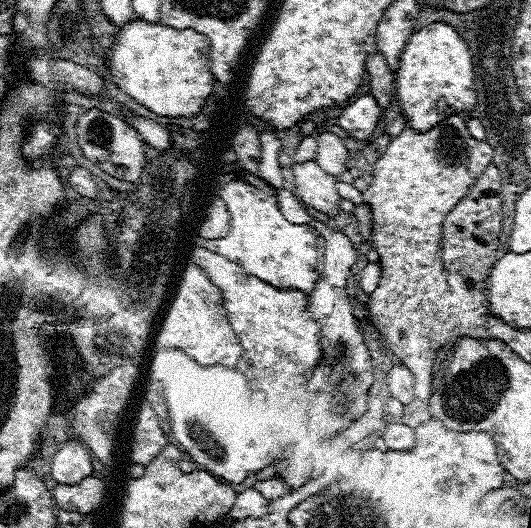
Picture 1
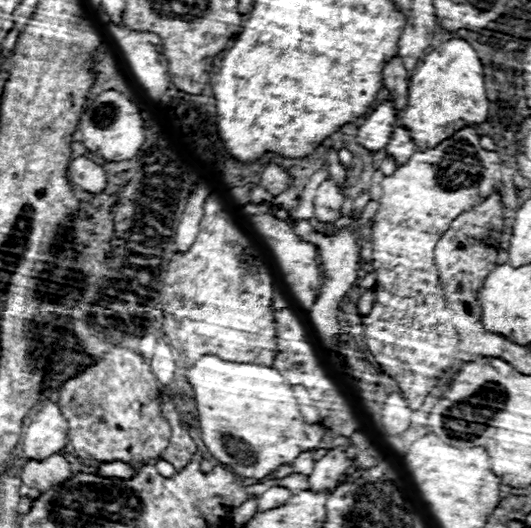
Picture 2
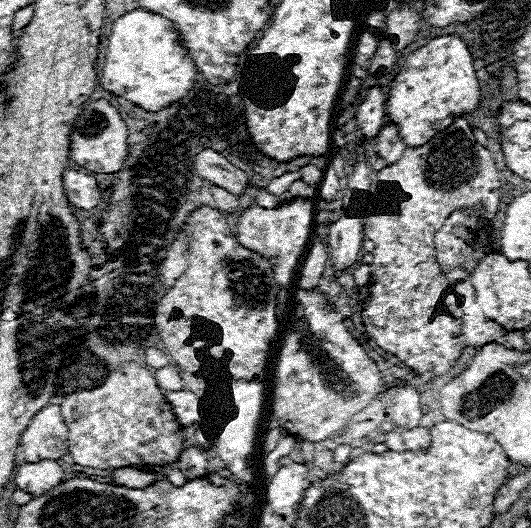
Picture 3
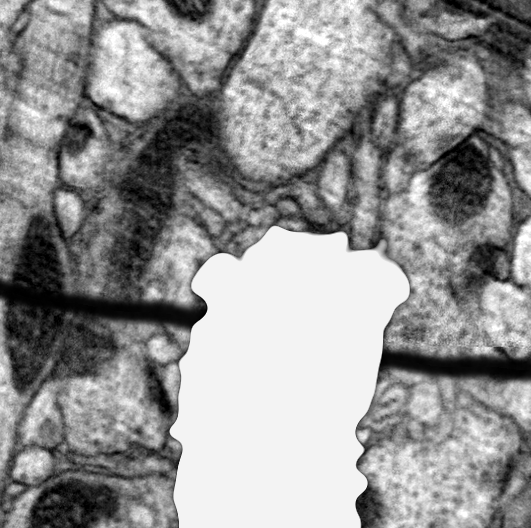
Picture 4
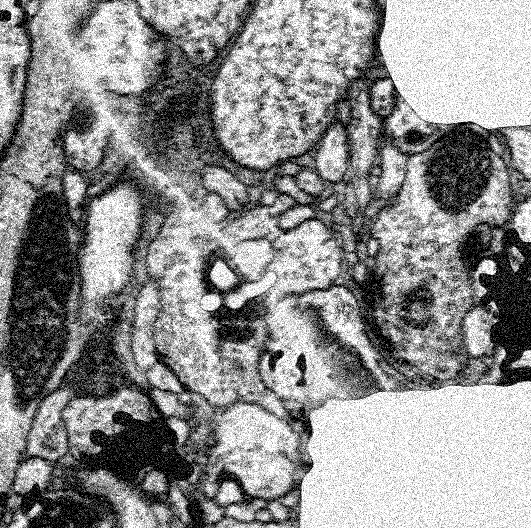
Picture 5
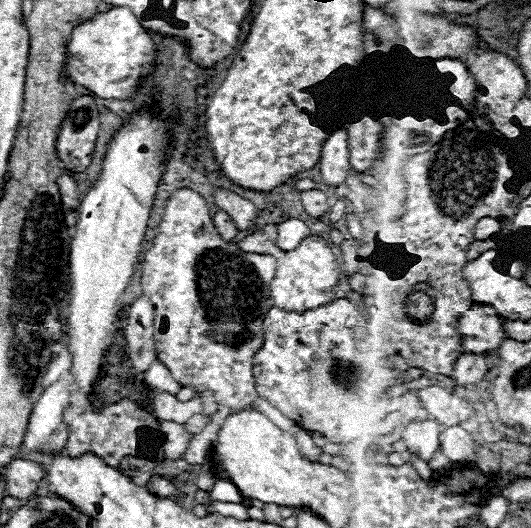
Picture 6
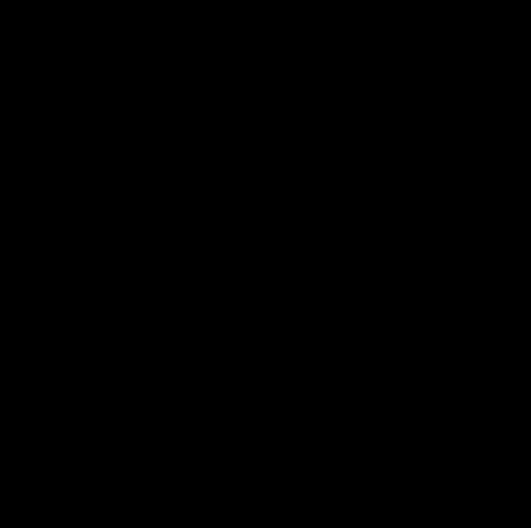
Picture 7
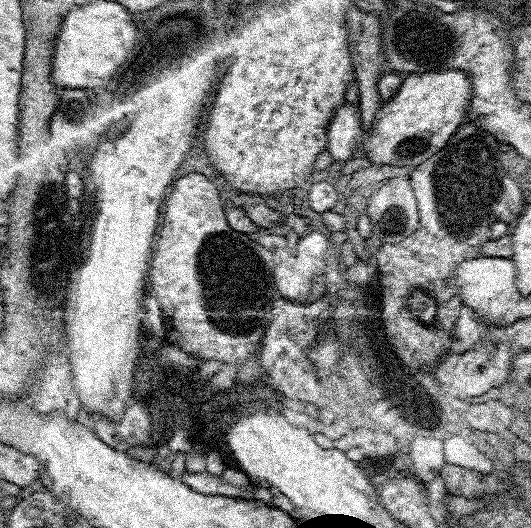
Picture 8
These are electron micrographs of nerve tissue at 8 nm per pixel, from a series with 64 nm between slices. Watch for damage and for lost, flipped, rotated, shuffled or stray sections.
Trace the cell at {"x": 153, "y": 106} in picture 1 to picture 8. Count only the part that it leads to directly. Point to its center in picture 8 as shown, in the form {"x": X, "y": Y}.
{"x": 95, "y": 39}

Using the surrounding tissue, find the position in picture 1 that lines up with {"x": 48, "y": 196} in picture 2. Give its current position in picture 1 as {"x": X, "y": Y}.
{"x": 49, "y": 207}

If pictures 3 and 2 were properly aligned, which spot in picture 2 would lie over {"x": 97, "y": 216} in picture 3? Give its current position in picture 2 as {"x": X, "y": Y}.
{"x": 105, "y": 203}

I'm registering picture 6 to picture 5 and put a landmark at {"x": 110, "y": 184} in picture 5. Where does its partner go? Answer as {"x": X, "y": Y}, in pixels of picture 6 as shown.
{"x": 105, "y": 187}

